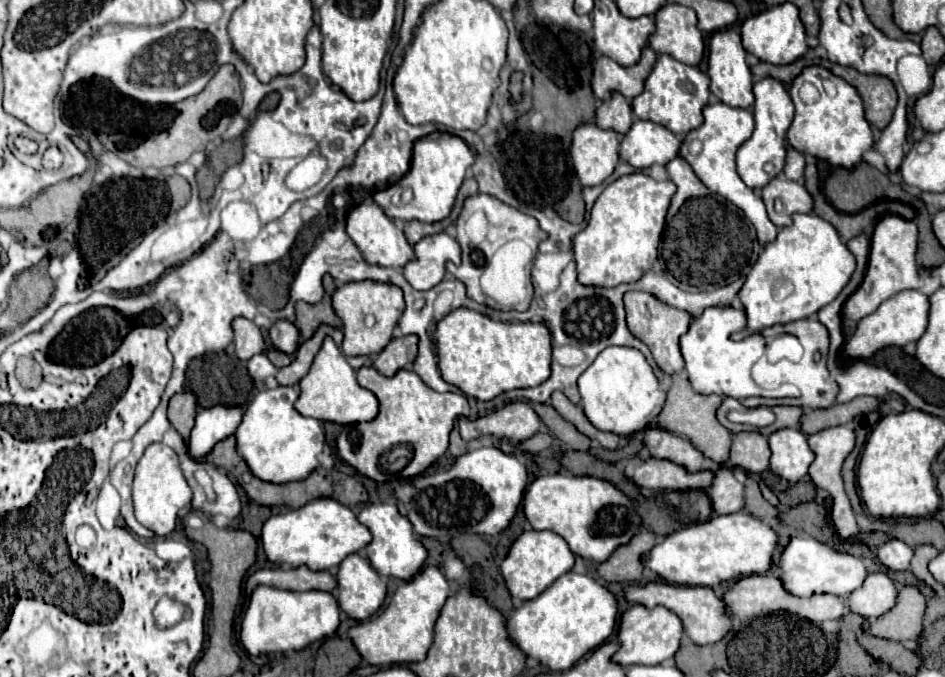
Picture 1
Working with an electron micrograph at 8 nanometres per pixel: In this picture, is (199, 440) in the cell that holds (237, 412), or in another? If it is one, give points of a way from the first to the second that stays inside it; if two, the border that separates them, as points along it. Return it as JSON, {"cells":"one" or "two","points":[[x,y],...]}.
{"cells":"one","points":[[200,439]]}

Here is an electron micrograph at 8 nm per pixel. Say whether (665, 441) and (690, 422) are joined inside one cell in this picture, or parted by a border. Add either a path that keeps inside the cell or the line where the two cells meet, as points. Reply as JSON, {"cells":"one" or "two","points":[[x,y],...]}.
{"cells":"two","points":[[655,425],[691,440],[692,444],[705,457],[722,466]]}

